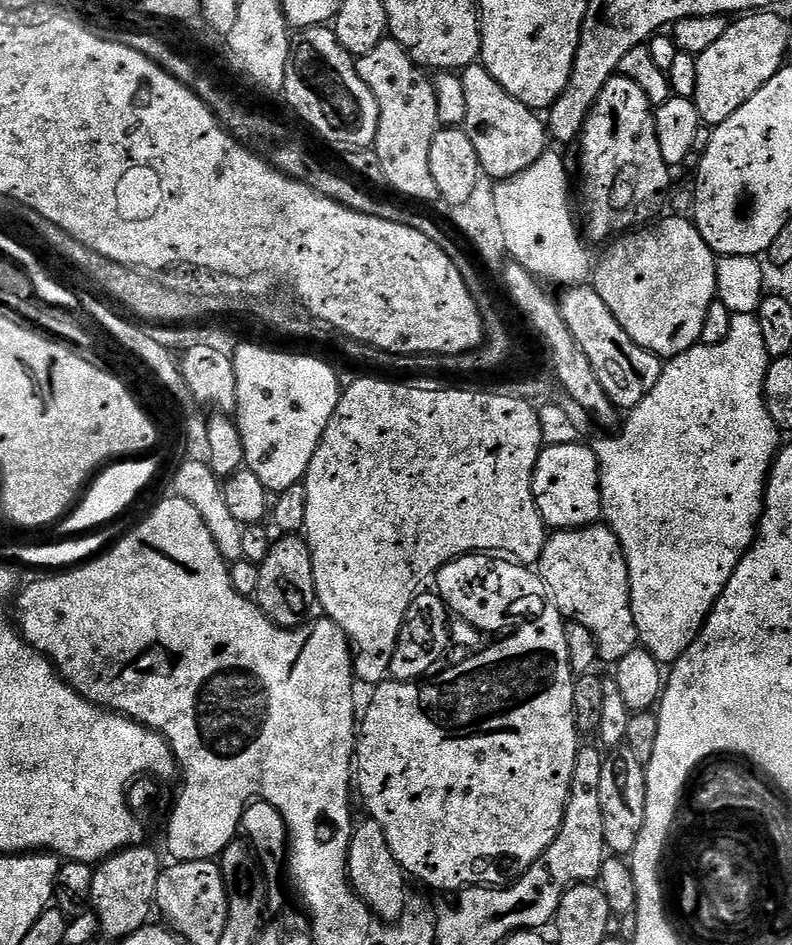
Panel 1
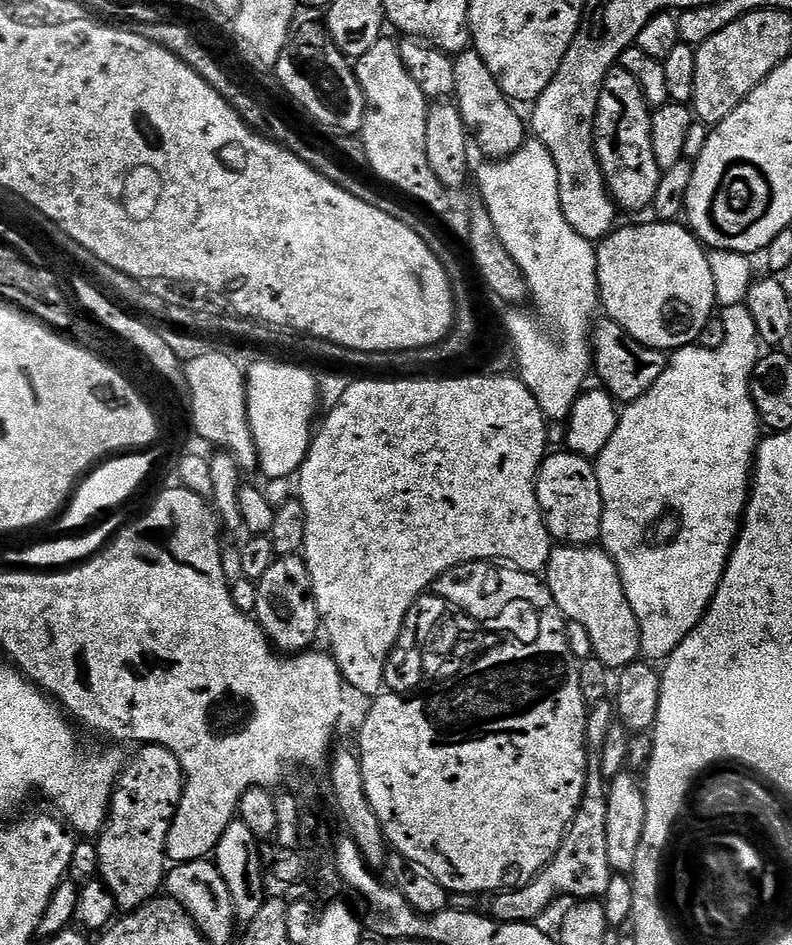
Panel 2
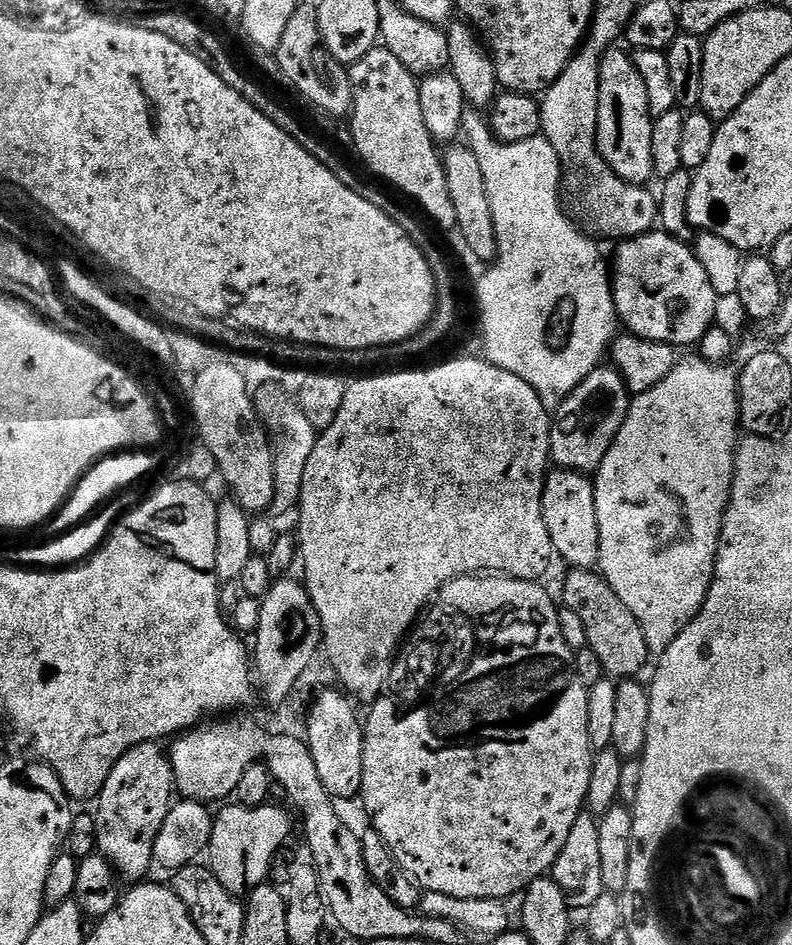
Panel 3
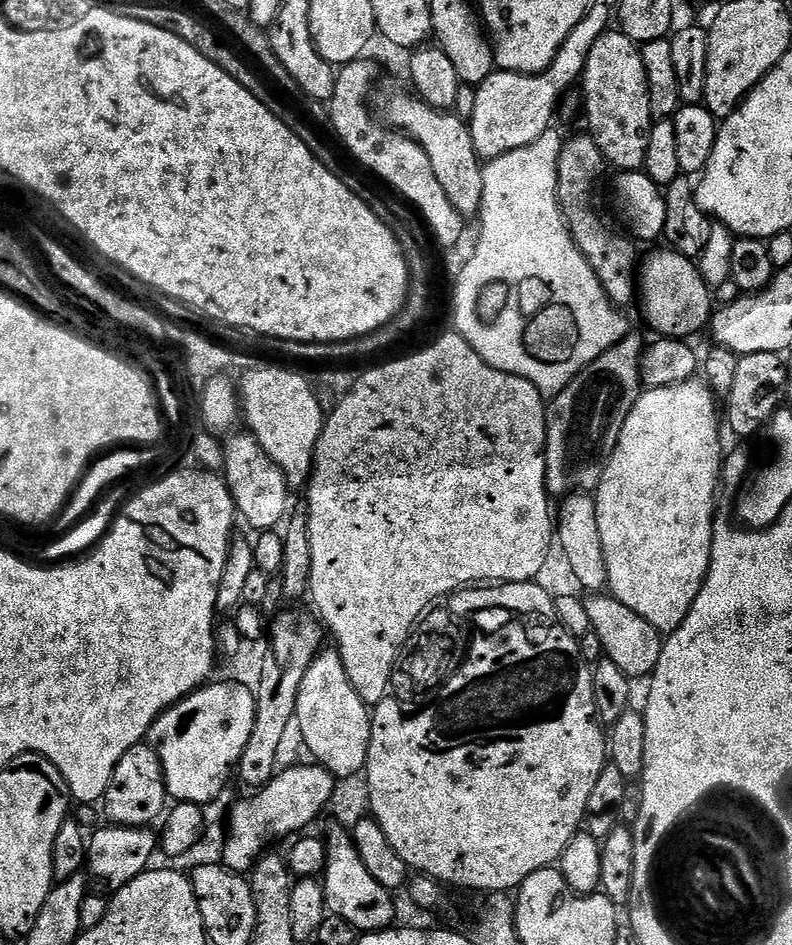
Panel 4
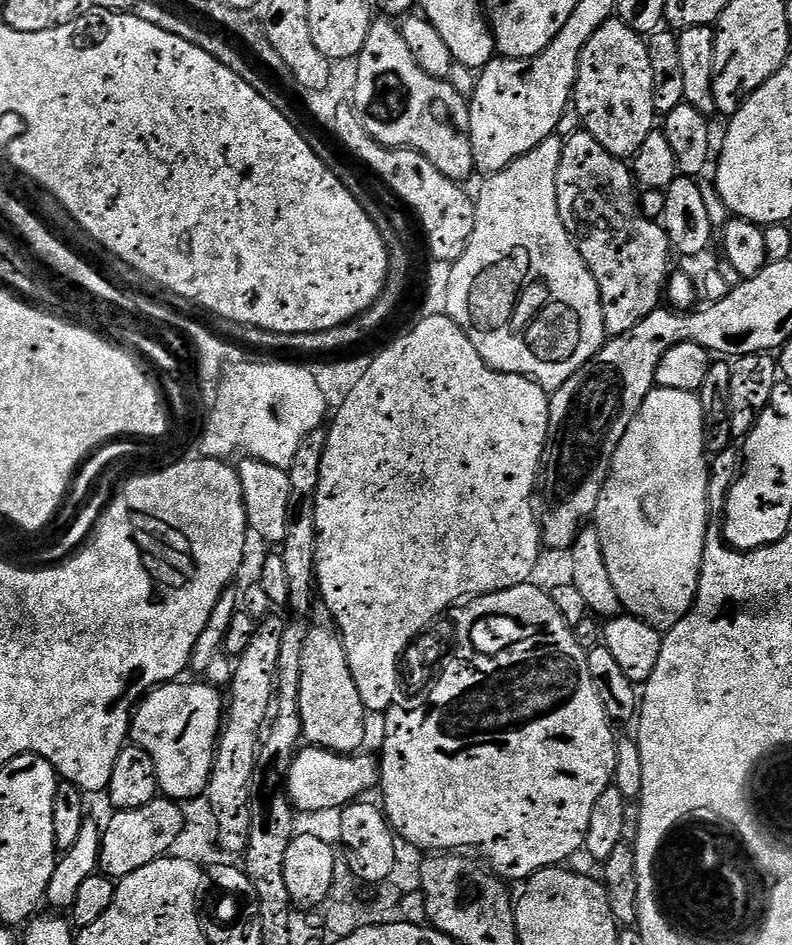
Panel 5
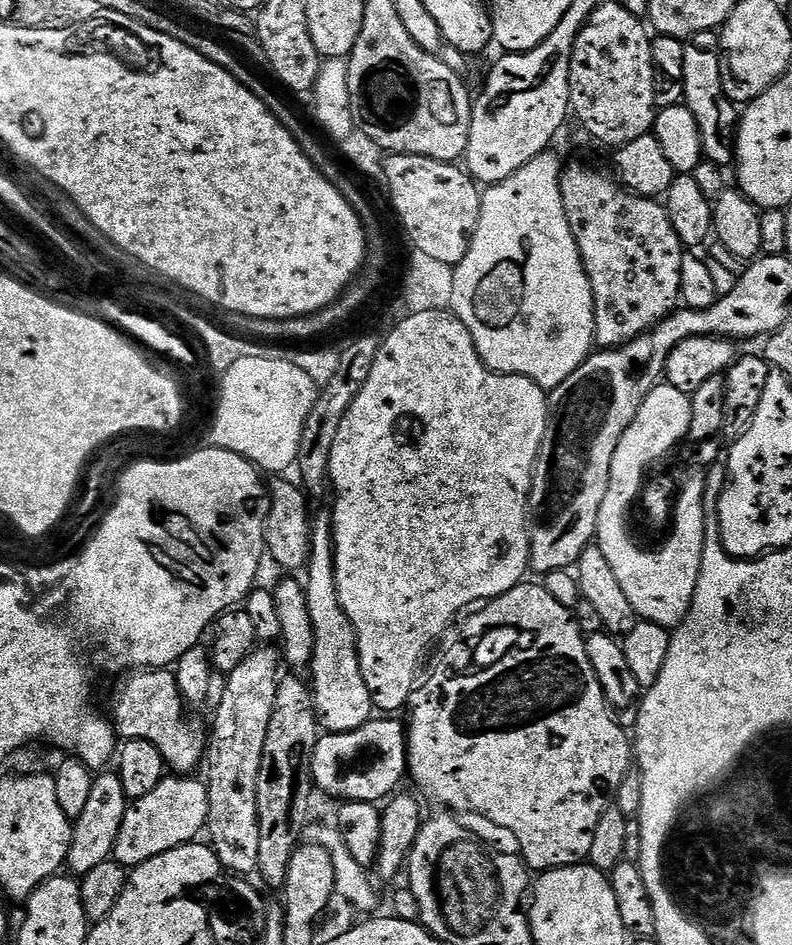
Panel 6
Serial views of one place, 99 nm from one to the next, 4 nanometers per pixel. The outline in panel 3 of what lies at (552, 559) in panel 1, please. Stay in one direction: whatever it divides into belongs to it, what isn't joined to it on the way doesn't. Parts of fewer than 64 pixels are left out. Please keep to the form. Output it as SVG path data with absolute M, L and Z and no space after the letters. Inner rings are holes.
M572 568L569 576L564 580L563 607L574 610L578 618L586 626L586 638L588 647L598 654L605 673L612 678L636 678L641 674L644 663L650 659L650 653L646 646L646 638L642 634L642 626L622 606L622 598L614 594L614 590L600 575L599 571L586 568Z

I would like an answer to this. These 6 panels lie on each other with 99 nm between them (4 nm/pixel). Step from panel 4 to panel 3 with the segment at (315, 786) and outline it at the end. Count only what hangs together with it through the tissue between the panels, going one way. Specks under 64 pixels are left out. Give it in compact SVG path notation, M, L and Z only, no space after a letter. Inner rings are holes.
M232 802L216 812L212 828L211 842L206 849L209 867L215 876L228 887L233 896L243 897L258 885L265 883L272 860L290 834L290 818L287 812L272 803L243 805Z

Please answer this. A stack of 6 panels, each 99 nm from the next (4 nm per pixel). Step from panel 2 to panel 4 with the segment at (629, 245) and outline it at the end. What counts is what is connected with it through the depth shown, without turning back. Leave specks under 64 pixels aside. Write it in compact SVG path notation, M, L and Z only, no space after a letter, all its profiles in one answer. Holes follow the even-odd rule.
M665 248L643 261L638 284L644 300L646 318L651 326L666 338L681 339L709 325L714 312L712 290L702 278L699 265L681 253Z

